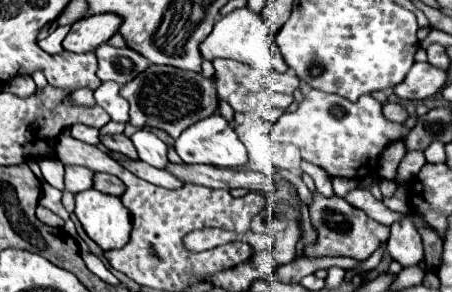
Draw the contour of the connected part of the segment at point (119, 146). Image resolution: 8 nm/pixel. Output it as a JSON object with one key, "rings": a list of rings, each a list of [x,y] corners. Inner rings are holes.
{"rings":[[[101,134],[99,140],[109,150],[117,150],[117,152],[129,156],[129,158],[135,158],[135,160],[139,158],[137,152],[135,152],[135,148],[133,148],[133,144],[131,144],[131,140],[125,134],[113,134],[113,136],[111,134]]]}

